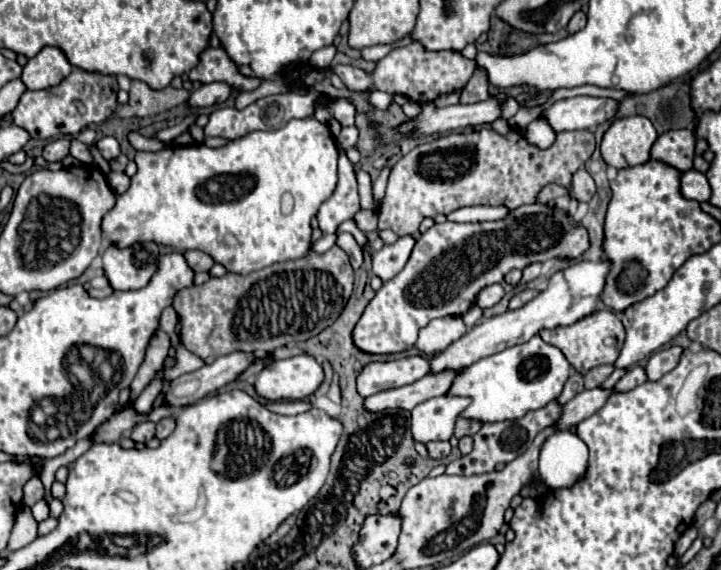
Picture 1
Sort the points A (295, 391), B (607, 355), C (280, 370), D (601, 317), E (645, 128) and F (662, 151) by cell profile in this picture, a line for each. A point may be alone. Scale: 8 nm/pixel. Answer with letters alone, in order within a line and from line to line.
A C
B D
E
F

